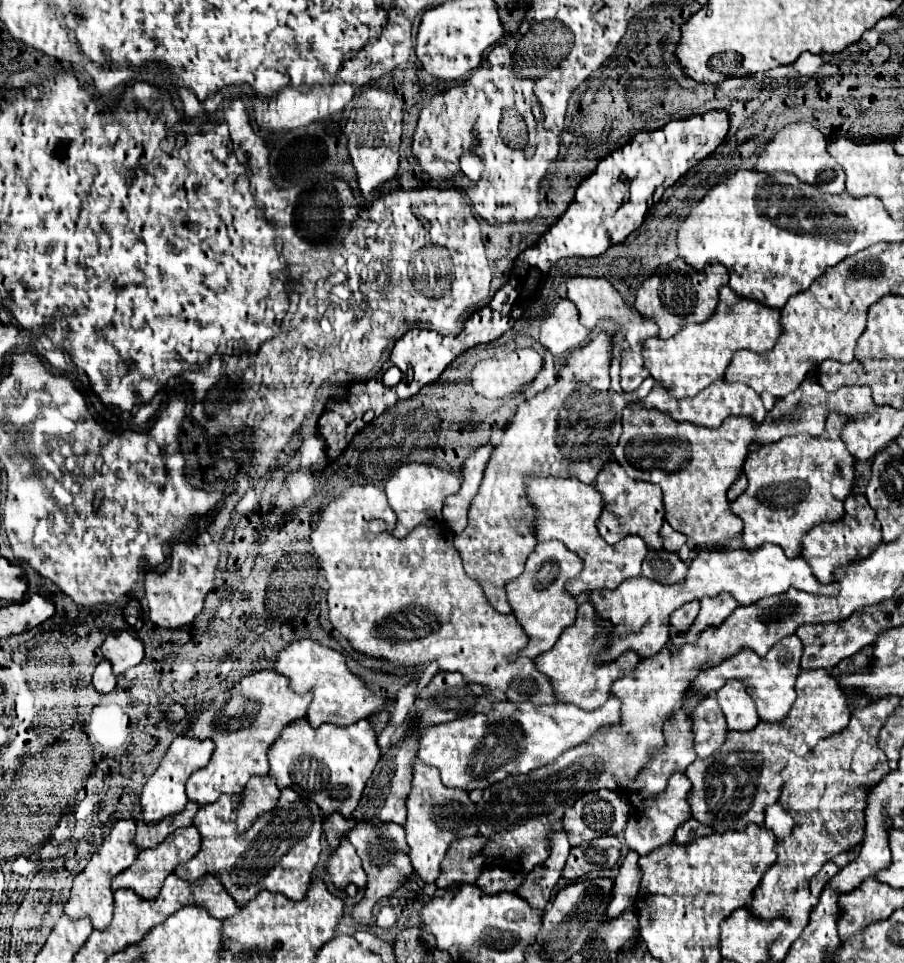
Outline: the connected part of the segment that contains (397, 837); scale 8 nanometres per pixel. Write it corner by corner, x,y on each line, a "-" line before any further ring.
358,823
354,827
354,831
348,835
350,843
356,847
360,859
362,859
362,865
364,865
364,871
368,875
368,885
366,885
366,895
364,899
352,909
352,917
356,923
360,925
368,925
368,919
370,919
370,913
372,913
372,907
376,905
376,901
380,901
382,897
390,897
404,881
410,879
412,875
412,865
410,865
410,857
406,857
406,849
408,849
408,843
406,843
406,835
404,835
404,829
400,825
370,825
370,823

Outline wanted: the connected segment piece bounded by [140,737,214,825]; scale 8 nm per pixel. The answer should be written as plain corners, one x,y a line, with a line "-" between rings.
176,737
172,741
172,745
168,747
160,767
154,771
154,775
148,779
148,783
144,785
142,789
142,795
140,795
140,811
142,811
142,817
144,817
144,823
158,823
162,821
164,817
170,817
170,815
176,815
176,813
182,813
188,799
186,799
186,779
202,769
208,761
210,761
210,755
214,751
214,743
210,739
190,739
190,737

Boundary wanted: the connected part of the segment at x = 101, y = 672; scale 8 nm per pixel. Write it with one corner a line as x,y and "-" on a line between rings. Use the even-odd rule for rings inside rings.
100,661
96,665
96,671
94,671
94,679
92,679
94,687
98,693
110,693
114,687
116,687
116,675
112,673
112,665
110,661

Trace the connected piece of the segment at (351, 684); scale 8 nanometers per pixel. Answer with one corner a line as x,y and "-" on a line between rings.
300,639
282,649
276,655
274,671
288,677
290,689
296,689
296,693
312,691
312,703
306,713
306,721
310,727
318,727
322,723
336,723
336,725
352,725
360,719
366,719
376,709
380,709
386,703
386,697
382,693
374,693
368,689
356,675
352,675
346,667
344,655
340,655
334,649
328,649
312,639

